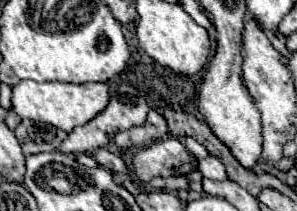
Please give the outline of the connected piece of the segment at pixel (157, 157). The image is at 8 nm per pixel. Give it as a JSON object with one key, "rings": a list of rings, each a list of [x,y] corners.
{"rings":[[[176,136],[162,138],[156,144],[138,150],[132,158],[134,174],[144,182],[154,176],[186,176],[196,166],[196,158],[184,148],[184,144]]]}

